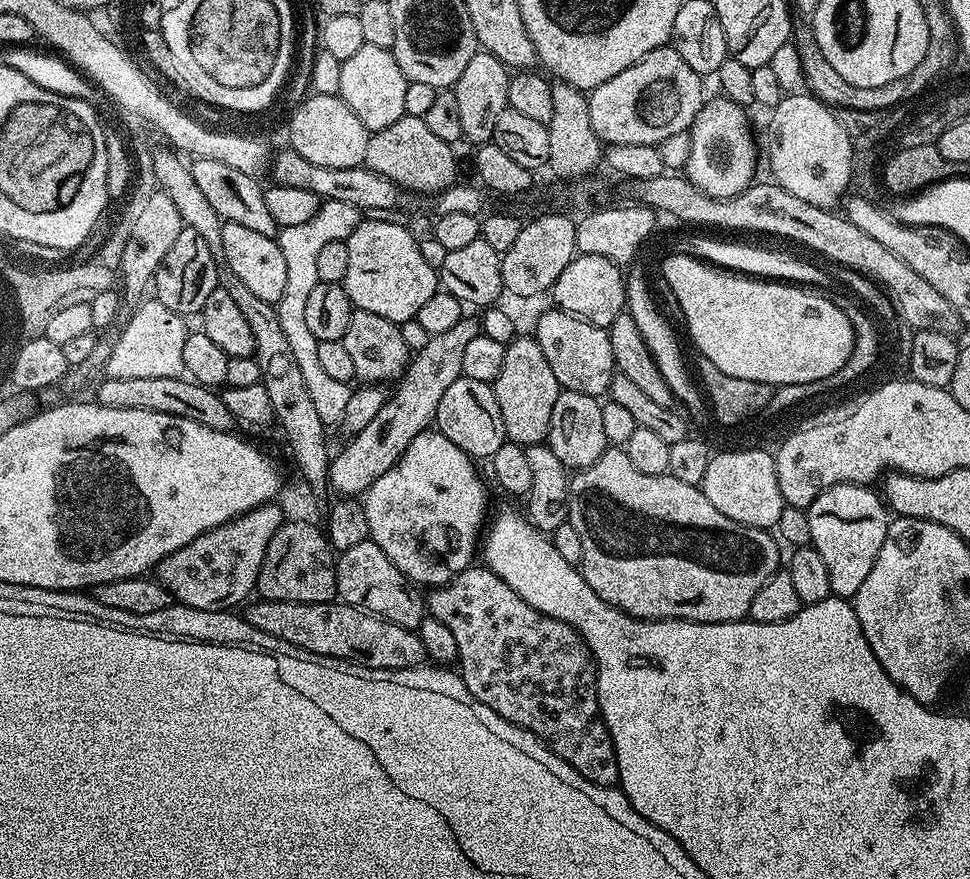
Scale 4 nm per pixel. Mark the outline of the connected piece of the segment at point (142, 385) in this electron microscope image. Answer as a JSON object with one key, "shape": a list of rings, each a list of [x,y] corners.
{"shape":[[[183,375],[174,378],[104,378],[96,386],[95,403],[114,410],[154,410],[174,414],[178,418],[190,418],[190,422],[210,426],[210,430],[215,432],[227,432],[234,424],[230,410],[226,410],[226,404],[217,391],[195,384]]]}

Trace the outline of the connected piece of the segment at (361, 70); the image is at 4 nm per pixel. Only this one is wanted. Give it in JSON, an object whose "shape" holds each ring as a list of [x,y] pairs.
{"shape":[[[364,43],[358,50],[342,62],[342,82],[339,97],[358,114],[361,122],[368,127],[369,133],[386,130],[386,126],[394,126],[403,118],[406,106],[406,86],[408,79],[398,70],[398,62],[391,51],[382,46],[370,46]]]}

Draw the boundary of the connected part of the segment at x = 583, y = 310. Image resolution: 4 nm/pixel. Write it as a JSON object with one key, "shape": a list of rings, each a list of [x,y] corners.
{"shape":[[[576,254],[552,284],[551,303],[594,326],[607,329],[614,322],[614,318],[618,318],[618,314],[625,311],[624,278],[621,265],[610,258],[602,258],[598,254]]]}

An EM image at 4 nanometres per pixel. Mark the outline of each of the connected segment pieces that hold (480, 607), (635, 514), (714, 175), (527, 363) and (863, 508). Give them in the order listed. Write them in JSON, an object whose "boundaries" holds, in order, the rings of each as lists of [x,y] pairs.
{"boundaries":[[[[469,566],[446,584],[431,589],[426,596],[426,612],[454,634],[457,642],[458,675],[464,685],[490,710],[510,723],[532,732],[558,758],[562,758],[582,778],[607,788],[619,785],[620,771],[614,742],[600,716],[596,697],[596,662],[580,633],[553,616],[542,616],[534,606],[522,602],[498,574],[483,566]]],[[[620,446],[609,447],[608,451],[602,454],[602,458],[598,458],[598,462],[594,462],[594,466],[586,466],[571,473],[568,481],[568,522],[574,526],[578,537],[582,540],[582,556],[578,567],[583,572],[588,585],[611,608],[630,614],[639,620],[693,620],[703,624],[713,624],[714,622],[734,622],[745,619],[750,610],[750,602],[754,602],[754,594],[758,594],[758,590],[762,590],[765,582],[782,568],[781,545],[771,531],[742,526],[738,522],[726,518],[726,514],[722,514],[722,510],[717,510],[714,502],[710,502],[710,498],[706,498],[703,487],[690,482],[678,482],[678,478],[667,474],[663,476],[642,474],[638,470],[634,470],[630,458]]],[[[722,94],[705,99],[699,114],[688,129],[689,158],[686,178],[698,190],[716,200],[728,200],[742,194],[753,183],[756,172],[756,148],[752,145],[749,113],[740,104],[727,100]]],[[[520,334],[507,344],[502,370],[498,370],[491,385],[498,410],[502,410],[505,437],[511,443],[525,446],[545,443],[550,430],[550,414],[554,414],[554,402],[558,402],[558,394],[562,389],[536,339],[531,335]]],[[[835,484],[818,494],[806,509],[810,518],[811,547],[816,548],[818,554],[822,554],[822,562],[826,562],[834,596],[856,597],[858,586],[866,582],[878,558],[878,550],[882,550],[882,542],[886,542],[890,516],[883,499],[872,490],[862,484]]]]}

